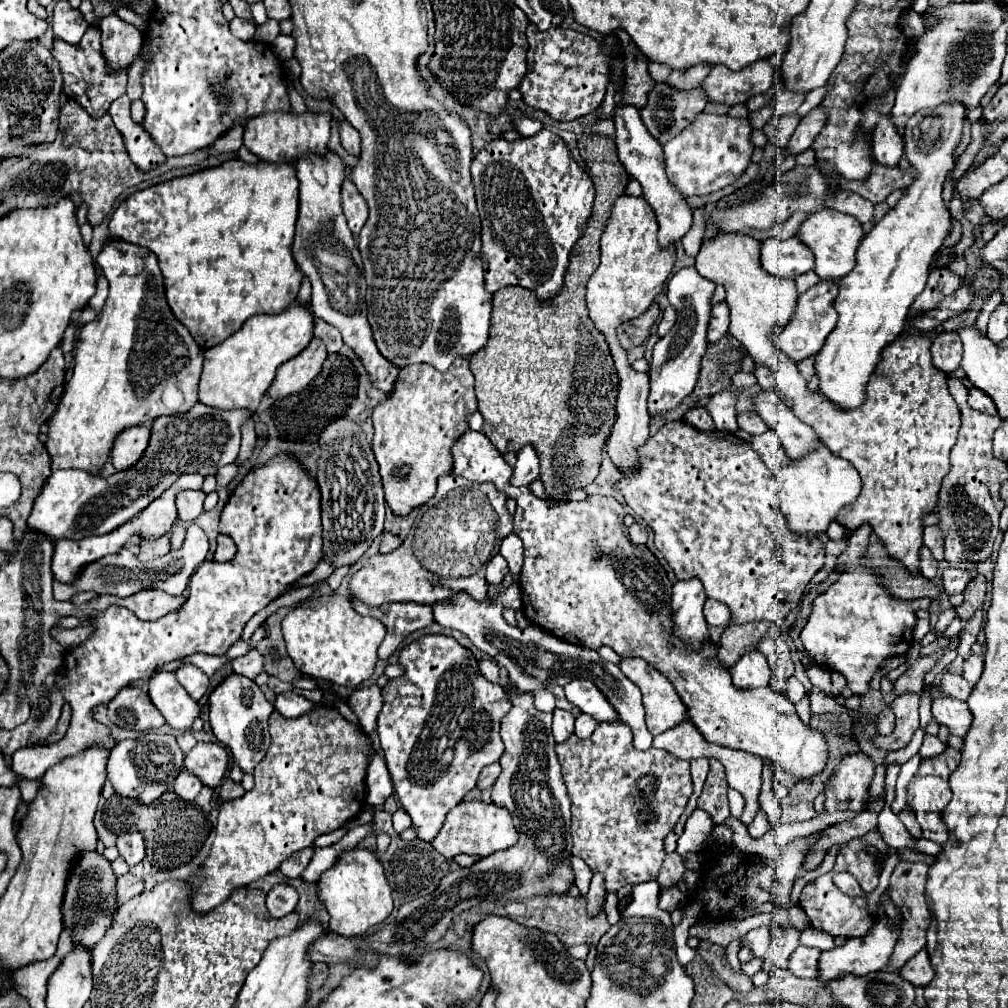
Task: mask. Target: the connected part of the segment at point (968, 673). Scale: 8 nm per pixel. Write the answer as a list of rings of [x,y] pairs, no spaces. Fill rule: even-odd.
[[[972,654],[972,656],[964,662],[964,672],[962,672],[962,676],[964,676],[964,680],[968,680],[970,684],[976,684],[976,682],[980,680],[982,670],[984,670],[984,658]]]

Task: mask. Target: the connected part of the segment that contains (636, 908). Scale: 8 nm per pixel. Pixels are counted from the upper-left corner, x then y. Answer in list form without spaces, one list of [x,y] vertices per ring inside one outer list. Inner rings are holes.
[[[656,880],[634,886],[634,890],[632,890],[632,902],[622,912],[622,918],[652,916],[652,918],[658,918],[666,928],[672,928],[670,914],[658,908],[658,894],[660,894],[660,884]]]

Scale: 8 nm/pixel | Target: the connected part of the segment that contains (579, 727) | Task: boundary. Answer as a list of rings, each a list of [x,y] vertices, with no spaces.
[[[580,714],[580,716],[576,718],[574,734],[580,736],[580,738],[588,738],[588,736],[594,732],[596,726],[598,726],[598,720],[596,720],[596,718],[592,718],[592,716],[588,716],[588,714]]]

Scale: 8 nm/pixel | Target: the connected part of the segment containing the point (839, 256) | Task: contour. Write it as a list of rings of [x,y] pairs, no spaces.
[[[832,208],[808,216],[804,220],[802,228],[798,230],[798,240],[806,242],[810,246],[810,250],[814,252],[814,258],[816,258],[814,272],[818,272],[818,276],[822,280],[828,280],[828,278],[838,280],[854,268],[854,252],[862,238],[864,238],[862,224],[854,216],[832,210]]]

